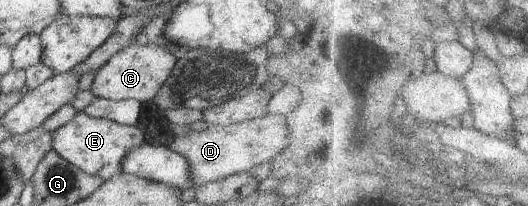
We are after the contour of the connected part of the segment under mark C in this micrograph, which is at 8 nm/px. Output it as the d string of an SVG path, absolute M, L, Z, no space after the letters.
M134 42L113 54L110 60L97 70L90 92L95 97L113 101L122 99L134 99L141 103L152 101L167 78L171 76L176 61L176 55L164 47L153 44L139 45Z

